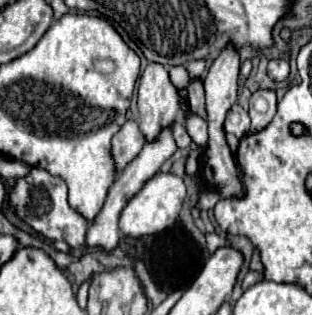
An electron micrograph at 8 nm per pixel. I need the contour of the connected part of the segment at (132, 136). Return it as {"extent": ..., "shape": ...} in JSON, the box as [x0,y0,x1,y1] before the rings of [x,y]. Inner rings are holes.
{"extent":[112,121,146,167],"shape":[[[126,121],[122,129],[114,135],[112,139],[112,155],[118,167],[128,165],[144,147],[146,137],[142,135],[140,127],[136,121]]]}

